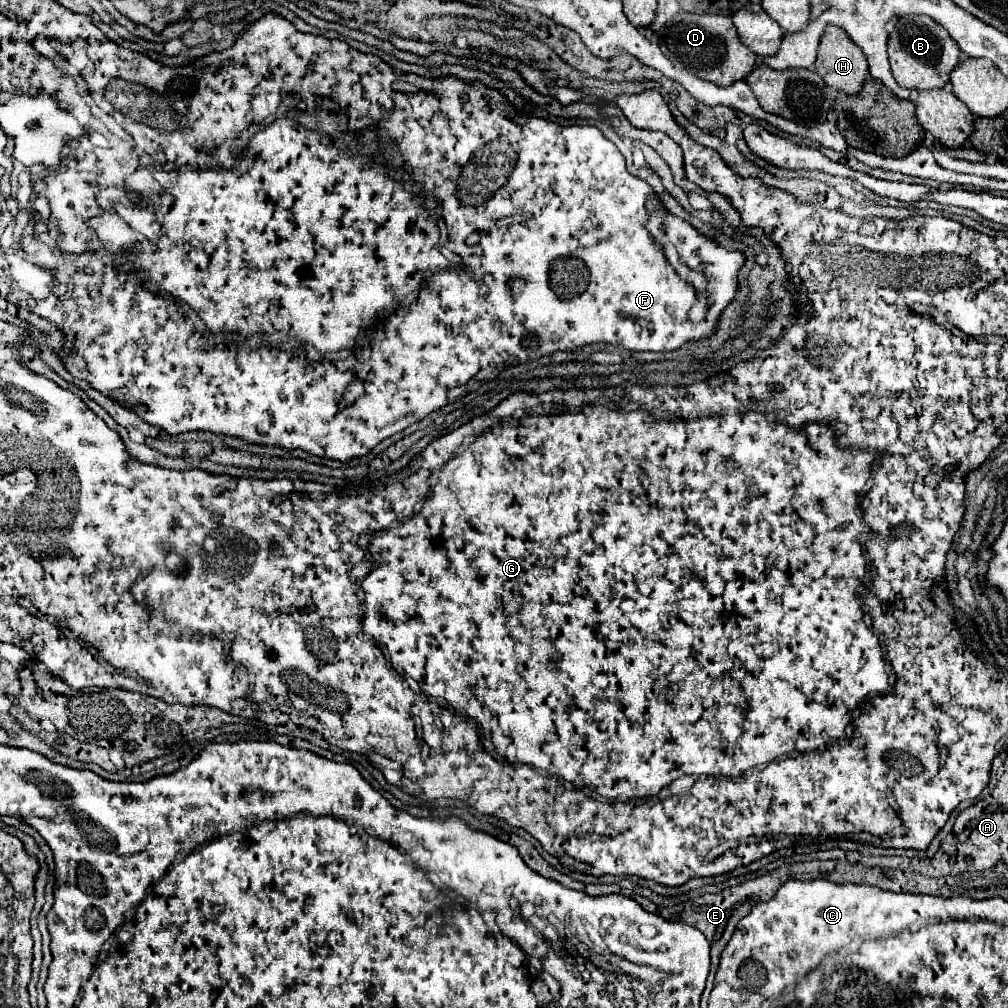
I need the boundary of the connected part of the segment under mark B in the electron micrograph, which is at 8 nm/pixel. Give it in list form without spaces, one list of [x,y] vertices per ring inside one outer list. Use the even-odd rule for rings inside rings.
[[[907,15],[897,21],[895,31],[889,37],[889,61],[893,77],[901,87],[929,91],[941,89],[949,83],[951,71],[961,61],[961,51],[957,51],[957,43],[931,17]]]

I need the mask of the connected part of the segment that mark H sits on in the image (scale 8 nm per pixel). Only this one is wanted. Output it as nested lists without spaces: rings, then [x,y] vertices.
[[[827,25],[819,45],[815,71],[829,87],[847,95],[857,95],[865,83],[867,59],[839,27]]]

